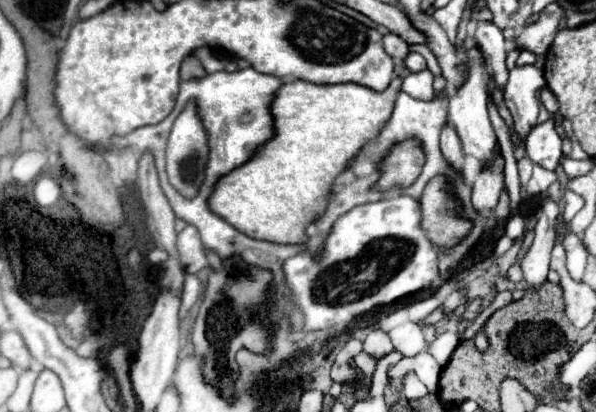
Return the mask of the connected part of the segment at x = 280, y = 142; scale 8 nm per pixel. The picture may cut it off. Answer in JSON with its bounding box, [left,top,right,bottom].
[209,77,403,245]

